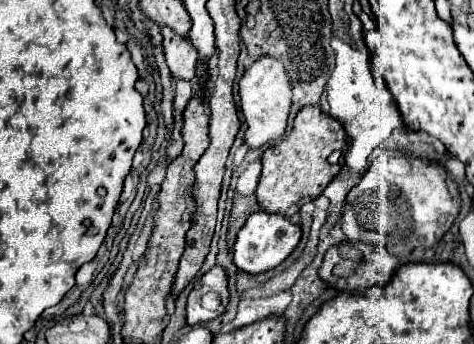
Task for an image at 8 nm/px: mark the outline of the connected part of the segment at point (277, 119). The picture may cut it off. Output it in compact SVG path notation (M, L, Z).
M262 56L254 60L240 78L240 98L242 98L242 112L248 124L246 128L248 148L264 146L284 134L292 104L292 86L290 76L280 60L276 60L274 56Z

